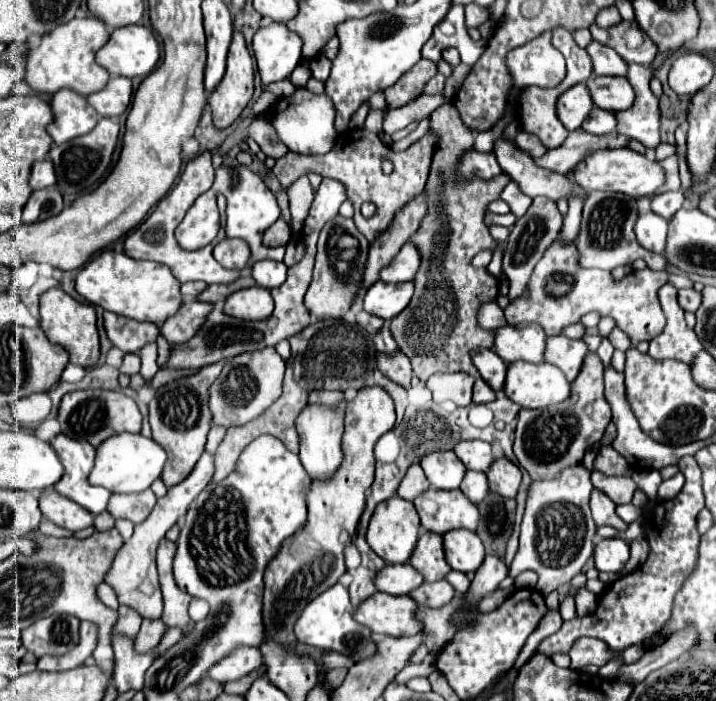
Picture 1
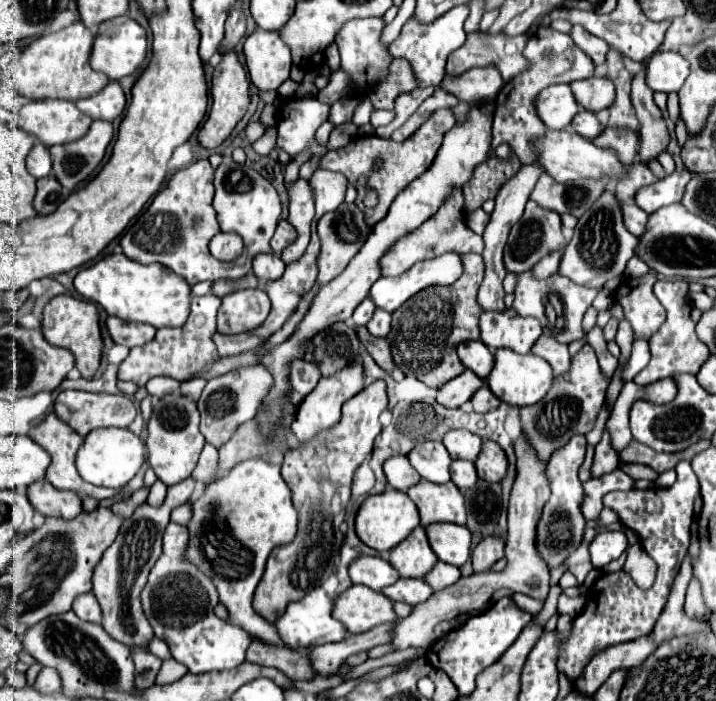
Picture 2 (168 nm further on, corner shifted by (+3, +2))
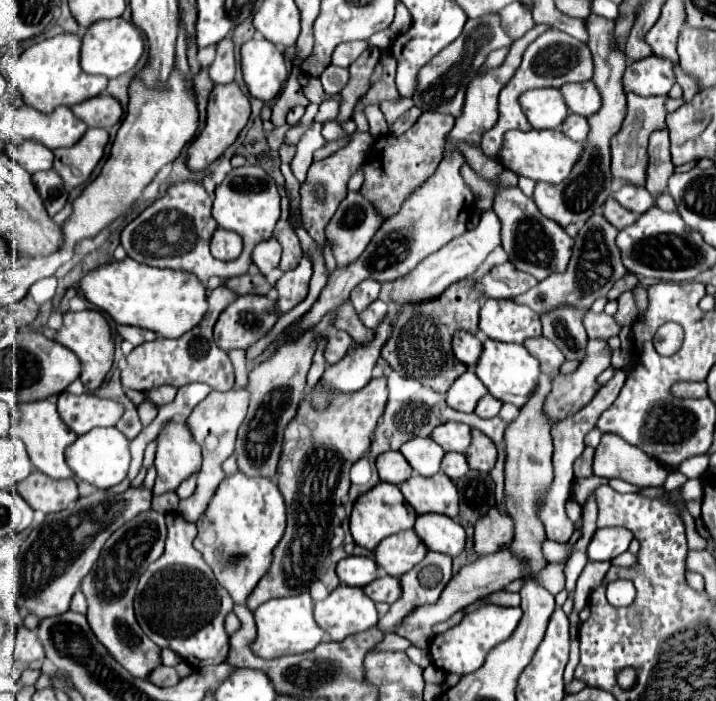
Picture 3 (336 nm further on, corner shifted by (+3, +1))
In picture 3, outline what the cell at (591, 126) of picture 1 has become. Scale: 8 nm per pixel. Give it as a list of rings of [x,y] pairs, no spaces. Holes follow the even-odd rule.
[[[570,114],[570,116],[564,120],[564,124],[562,124],[562,132],[564,132],[568,138],[584,144],[586,138],[588,138],[588,132],[590,132],[590,124],[588,124],[588,120],[586,120],[584,116],[580,116],[580,114]]]

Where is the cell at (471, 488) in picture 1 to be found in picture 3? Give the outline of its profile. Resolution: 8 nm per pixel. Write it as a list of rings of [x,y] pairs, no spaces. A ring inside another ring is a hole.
[[[448,452],[442,460],[442,472],[450,478],[450,480],[460,480],[460,476],[466,476],[470,470],[468,466],[468,460],[464,454],[458,454],[458,452]]]

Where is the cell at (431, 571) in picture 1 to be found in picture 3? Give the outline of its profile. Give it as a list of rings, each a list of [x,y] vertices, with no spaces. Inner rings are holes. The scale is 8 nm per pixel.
[[[404,530],[384,538],[374,550],[374,560],[382,572],[400,578],[420,564],[426,554],[428,548],[422,544],[418,534],[414,530]]]

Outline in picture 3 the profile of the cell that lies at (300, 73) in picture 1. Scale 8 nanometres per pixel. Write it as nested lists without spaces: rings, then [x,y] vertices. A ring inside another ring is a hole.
[[[328,66],[328,68],[322,72],[320,80],[322,80],[324,92],[330,94],[330,96],[334,96],[334,94],[338,94],[338,92],[348,84],[348,70],[338,68],[338,66]]]

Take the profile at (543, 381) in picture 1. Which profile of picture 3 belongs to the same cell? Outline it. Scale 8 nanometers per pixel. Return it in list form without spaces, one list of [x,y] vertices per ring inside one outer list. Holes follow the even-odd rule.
[[[494,340],[484,342],[484,350],[476,366],[476,376],[482,380],[488,392],[500,402],[510,402],[522,408],[530,400],[532,392],[536,390],[540,374],[542,374],[540,362],[522,344],[506,344],[506,342],[494,342]]]

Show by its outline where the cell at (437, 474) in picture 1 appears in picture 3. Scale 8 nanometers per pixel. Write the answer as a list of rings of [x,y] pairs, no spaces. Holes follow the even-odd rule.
[[[412,438],[400,448],[400,452],[414,468],[414,472],[426,478],[440,472],[440,464],[446,454],[432,438]]]

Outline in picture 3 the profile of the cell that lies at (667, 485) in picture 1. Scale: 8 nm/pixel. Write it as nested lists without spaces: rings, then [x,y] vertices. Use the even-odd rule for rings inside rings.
[[[676,470],[676,472],[670,472],[670,474],[668,474],[668,478],[664,480],[662,488],[664,488],[666,492],[670,492],[672,488],[680,488],[686,480],[688,480],[688,478],[686,478],[682,472],[678,472],[678,470]]]

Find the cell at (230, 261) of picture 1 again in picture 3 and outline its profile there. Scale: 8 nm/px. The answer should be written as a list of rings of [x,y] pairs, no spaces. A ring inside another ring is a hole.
[[[218,228],[212,236],[210,250],[212,250],[212,256],[218,260],[236,260],[242,252],[242,240],[236,232]]]

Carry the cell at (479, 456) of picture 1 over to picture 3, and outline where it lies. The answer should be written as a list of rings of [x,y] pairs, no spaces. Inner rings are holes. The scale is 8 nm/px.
[[[448,422],[448,424],[440,424],[432,432],[432,438],[436,444],[444,448],[444,452],[466,452],[470,446],[472,430],[466,424]]]

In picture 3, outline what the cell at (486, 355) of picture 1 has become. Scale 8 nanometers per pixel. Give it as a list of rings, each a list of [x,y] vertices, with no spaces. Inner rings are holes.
[[[464,330],[456,332],[452,340],[452,350],[454,356],[468,366],[468,370],[476,370],[476,360],[480,360],[482,352],[482,342],[474,334],[468,334]]]

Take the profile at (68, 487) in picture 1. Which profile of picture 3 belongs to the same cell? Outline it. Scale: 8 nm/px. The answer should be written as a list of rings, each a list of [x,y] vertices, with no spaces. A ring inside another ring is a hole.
[[[38,400],[38,402],[28,402],[22,404],[22,418],[18,422],[12,424],[10,428],[10,436],[12,438],[20,438],[26,444],[28,456],[34,464],[36,470],[40,470],[42,474],[54,478],[54,480],[68,480],[68,478],[76,478],[74,472],[68,468],[66,464],[66,448],[78,438],[76,432],[72,432],[62,420],[60,414],[56,412],[56,404],[54,400]]]

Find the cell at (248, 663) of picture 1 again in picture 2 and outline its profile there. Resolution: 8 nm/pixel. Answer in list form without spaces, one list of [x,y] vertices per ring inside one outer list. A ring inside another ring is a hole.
[[[170,523],[166,527],[164,551],[162,551],[160,559],[156,561],[156,565],[152,567],[152,571],[148,575],[148,583],[140,593],[144,615],[150,621],[154,635],[168,645],[172,657],[176,661],[184,663],[190,673],[206,673],[206,671],[222,671],[222,669],[238,667],[240,663],[244,663],[244,655],[246,655],[248,643],[252,639],[246,631],[242,631],[242,627],[236,627],[236,625],[222,621],[214,615],[214,607],[220,603],[218,591],[216,591],[216,587],[214,587],[214,583],[208,575],[204,575],[194,563],[184,559],[184,551],[188,549],[188,539],[190,539],[188,527],[182,527],[178,523]]]

